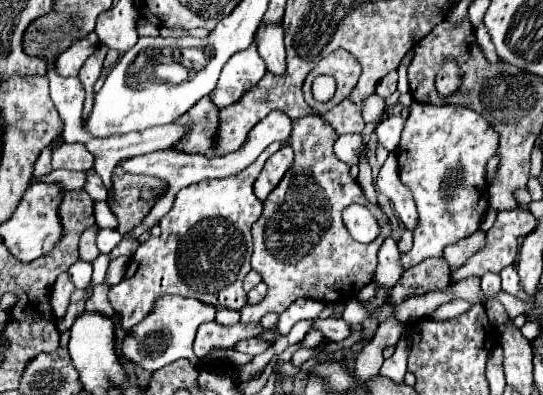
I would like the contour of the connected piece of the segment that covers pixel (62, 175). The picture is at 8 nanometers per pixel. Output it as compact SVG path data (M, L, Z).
M53 170L47 176L33 178L33 182L45 182L45 184L59 184L59 188L67 190L77 190L83 188L85 184L85 172L69 172L69 170Z

